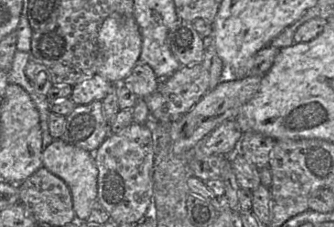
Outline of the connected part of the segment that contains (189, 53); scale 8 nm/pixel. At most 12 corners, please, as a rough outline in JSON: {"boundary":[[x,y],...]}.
{"boundary":[[177,19],[168,45],[182,66],[201,64],[204,41],[193,23]]}

